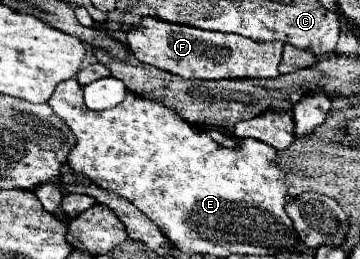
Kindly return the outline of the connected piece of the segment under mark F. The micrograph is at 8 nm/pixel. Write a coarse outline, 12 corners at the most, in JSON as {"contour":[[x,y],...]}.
{"contour":[[143,16],[137,60],[203,80],[275,78],[285,46]]}

